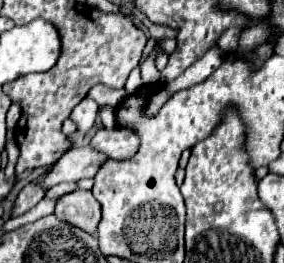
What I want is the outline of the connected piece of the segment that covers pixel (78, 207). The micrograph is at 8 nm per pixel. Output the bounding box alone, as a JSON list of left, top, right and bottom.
[53,189,101,233]

